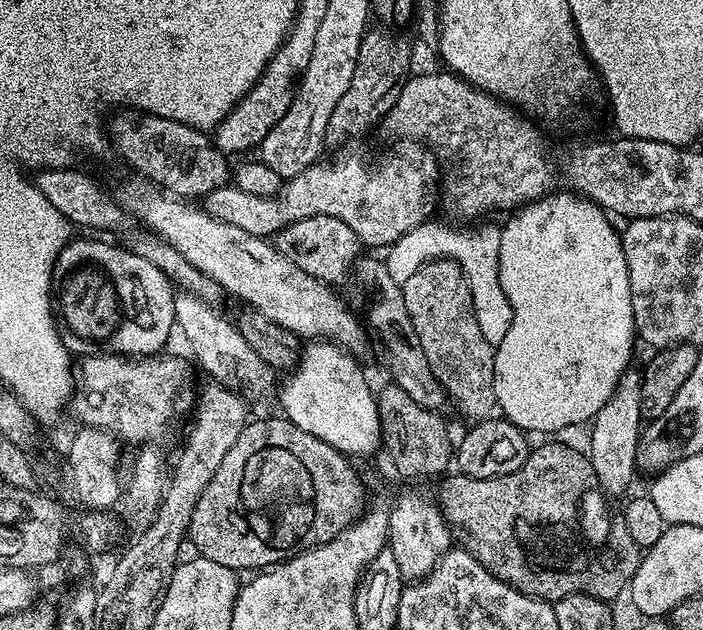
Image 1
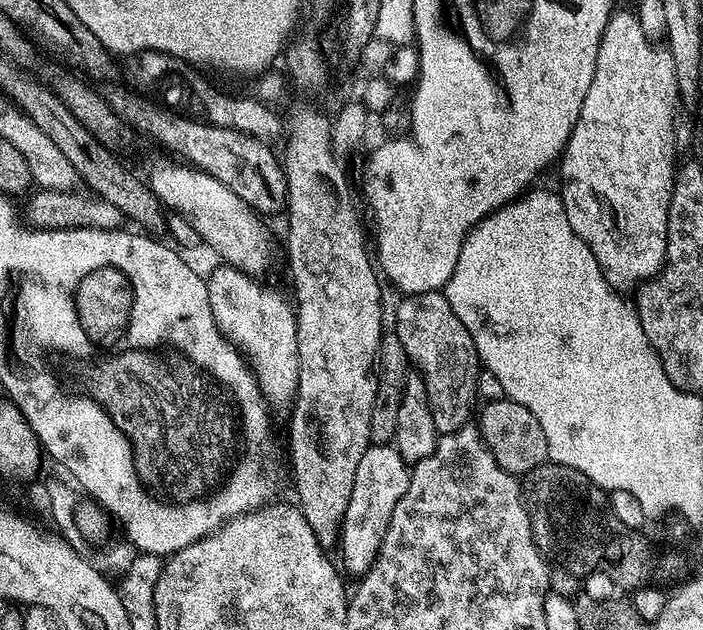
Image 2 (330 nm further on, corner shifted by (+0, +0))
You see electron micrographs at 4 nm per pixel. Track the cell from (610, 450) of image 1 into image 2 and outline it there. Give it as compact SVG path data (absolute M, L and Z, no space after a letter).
M613 11L611 18L606 22L606 30L602 34L598 46L598 62L594 66L594 82L590 82L590 90L586 90L586 99L582 101L578 122L558 161L558 169L560 168L558 195L560 201L564 203L566 222L570 222L570 230L574 230L574 234L578 238L582 238L582 242L586 242L586 246L590 246L590 250L602 266L604 277L608 279L608 283L617 290L625 290L624 288L632 290L643 284L645 280L651 280L664 264L664 255L668 245L668 211L672 197L672 182L678 167L678 159L676 160L676 104L678 105L680 100L680 91L674 74L672 55L668 53L667 47L663 43L656 43L646 38L635 11L620 11Z

